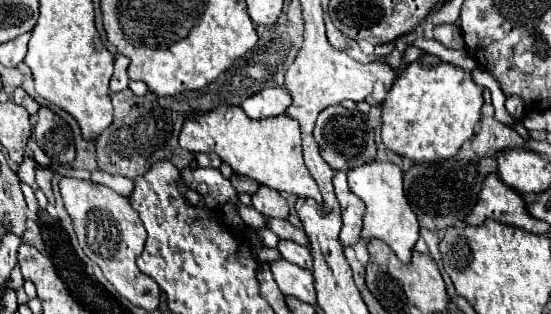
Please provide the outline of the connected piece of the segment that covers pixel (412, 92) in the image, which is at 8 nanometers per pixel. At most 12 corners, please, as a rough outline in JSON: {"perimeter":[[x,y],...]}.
{"perimeter":[[434,55],[382,103],[382,143],[438,163],[472,141],[482,89]]}

